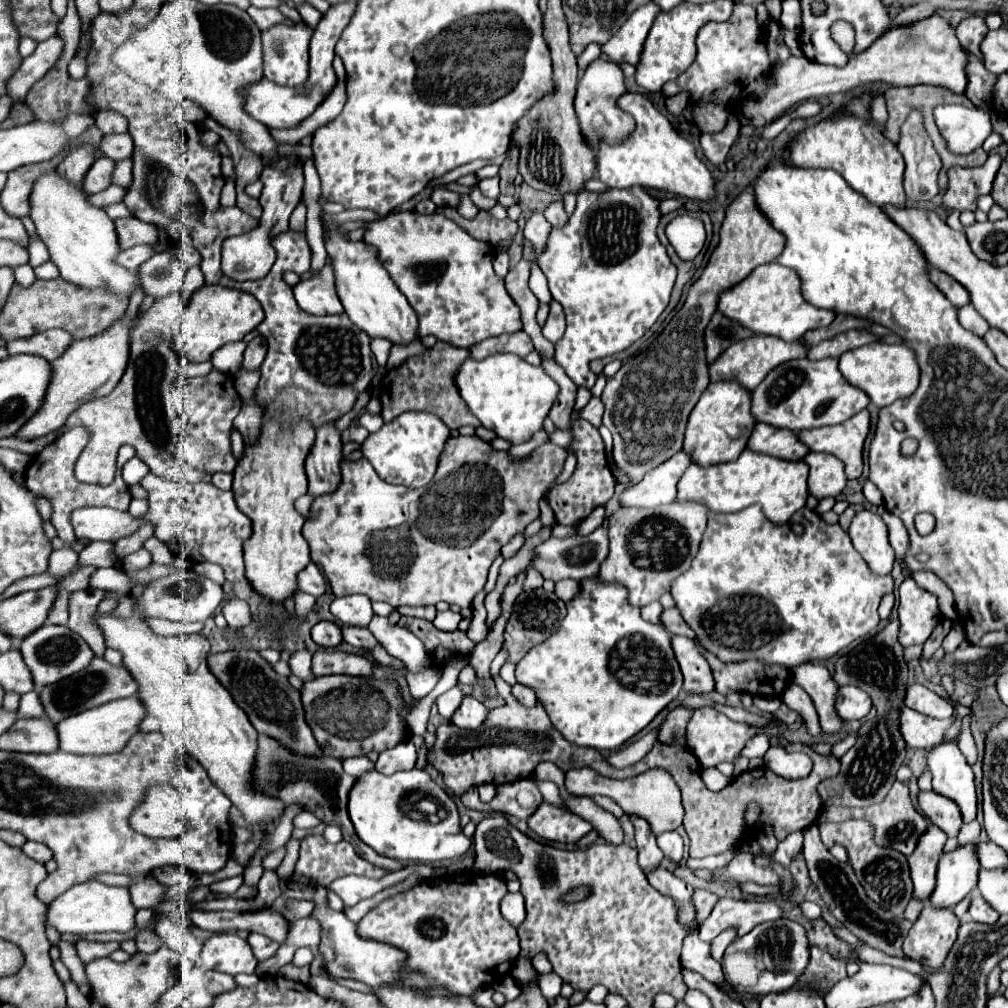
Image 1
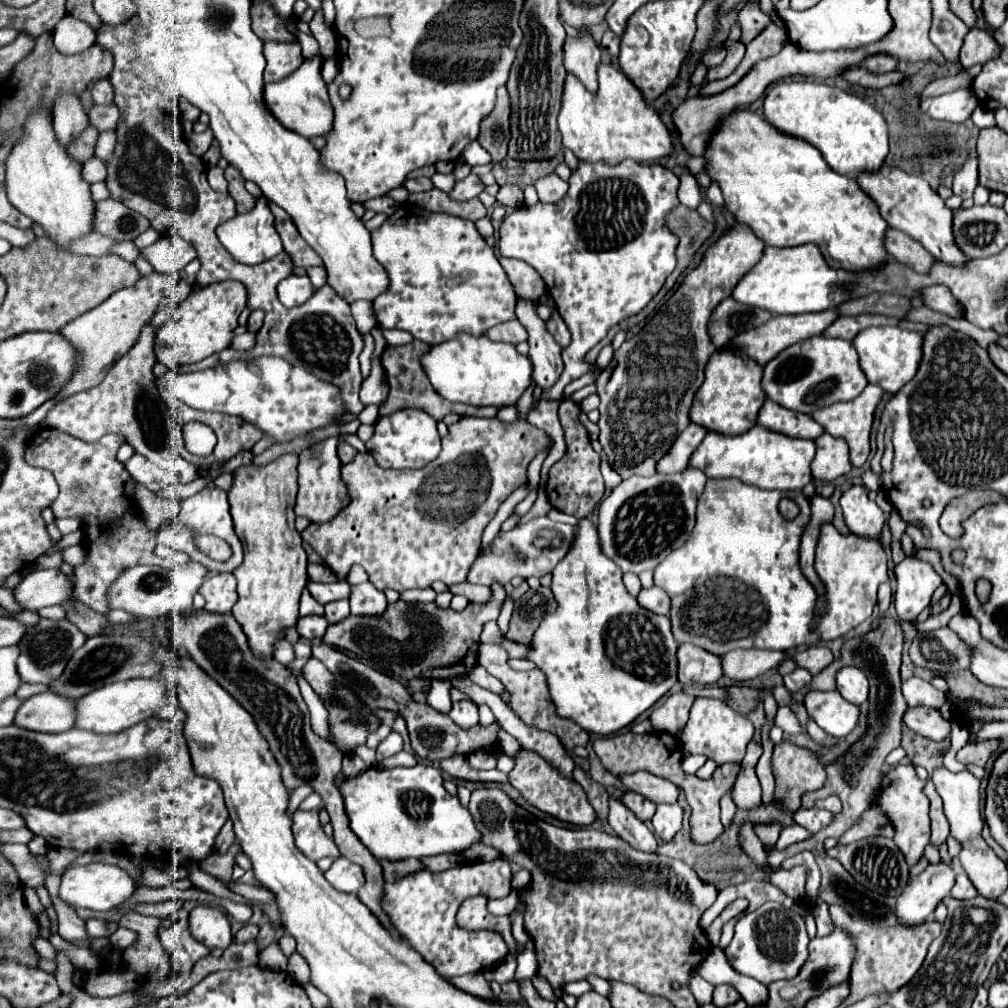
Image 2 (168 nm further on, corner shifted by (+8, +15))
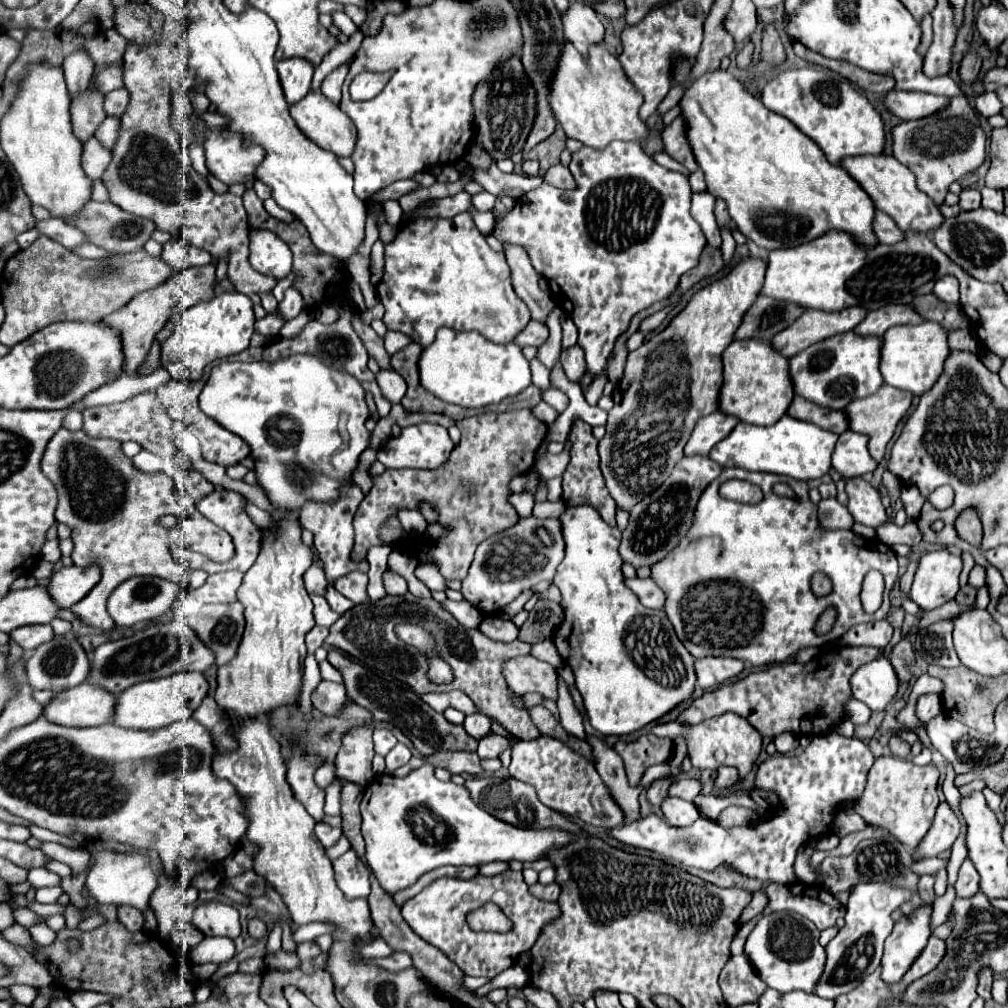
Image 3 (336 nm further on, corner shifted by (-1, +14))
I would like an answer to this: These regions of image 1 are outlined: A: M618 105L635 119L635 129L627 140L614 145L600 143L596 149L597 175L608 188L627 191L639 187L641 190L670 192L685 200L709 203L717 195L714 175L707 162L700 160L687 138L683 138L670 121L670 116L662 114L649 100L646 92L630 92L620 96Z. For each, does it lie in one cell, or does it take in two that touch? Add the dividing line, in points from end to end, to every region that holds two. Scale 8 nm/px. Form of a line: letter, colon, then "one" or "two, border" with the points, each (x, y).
A: one

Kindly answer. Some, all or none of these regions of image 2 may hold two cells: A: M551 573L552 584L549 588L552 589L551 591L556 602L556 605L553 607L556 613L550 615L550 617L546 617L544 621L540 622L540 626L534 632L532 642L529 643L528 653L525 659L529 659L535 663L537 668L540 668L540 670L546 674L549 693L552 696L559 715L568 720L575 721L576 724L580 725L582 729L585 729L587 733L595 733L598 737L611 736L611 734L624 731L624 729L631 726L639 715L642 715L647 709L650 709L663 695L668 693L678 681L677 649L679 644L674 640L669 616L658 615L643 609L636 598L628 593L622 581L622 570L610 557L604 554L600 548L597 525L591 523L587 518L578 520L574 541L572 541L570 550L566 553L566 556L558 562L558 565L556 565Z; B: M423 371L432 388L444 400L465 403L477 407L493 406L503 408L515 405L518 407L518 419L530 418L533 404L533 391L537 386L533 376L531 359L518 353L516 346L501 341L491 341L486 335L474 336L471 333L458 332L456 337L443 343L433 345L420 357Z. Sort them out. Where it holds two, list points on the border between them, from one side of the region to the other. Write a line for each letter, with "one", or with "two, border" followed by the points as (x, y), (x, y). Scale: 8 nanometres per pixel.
A: one
B: two, border (532, 377), (524, 390), (516, 403)

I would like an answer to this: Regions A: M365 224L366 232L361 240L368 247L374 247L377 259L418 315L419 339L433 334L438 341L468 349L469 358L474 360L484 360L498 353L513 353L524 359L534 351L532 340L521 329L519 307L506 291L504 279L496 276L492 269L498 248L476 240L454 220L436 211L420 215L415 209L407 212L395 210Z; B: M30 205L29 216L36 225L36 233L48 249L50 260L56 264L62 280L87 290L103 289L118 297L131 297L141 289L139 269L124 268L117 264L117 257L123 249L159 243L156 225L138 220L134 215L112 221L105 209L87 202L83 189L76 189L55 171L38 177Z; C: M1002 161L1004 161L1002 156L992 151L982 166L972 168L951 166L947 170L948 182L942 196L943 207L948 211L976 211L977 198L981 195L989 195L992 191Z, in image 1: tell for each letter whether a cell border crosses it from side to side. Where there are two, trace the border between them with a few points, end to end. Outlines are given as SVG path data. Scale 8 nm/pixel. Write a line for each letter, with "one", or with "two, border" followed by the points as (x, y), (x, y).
A: two, border (521, 329), (482, 339), (466, 348)
B: two, border (114, 221), (114, 229), (122, 249)
C: one

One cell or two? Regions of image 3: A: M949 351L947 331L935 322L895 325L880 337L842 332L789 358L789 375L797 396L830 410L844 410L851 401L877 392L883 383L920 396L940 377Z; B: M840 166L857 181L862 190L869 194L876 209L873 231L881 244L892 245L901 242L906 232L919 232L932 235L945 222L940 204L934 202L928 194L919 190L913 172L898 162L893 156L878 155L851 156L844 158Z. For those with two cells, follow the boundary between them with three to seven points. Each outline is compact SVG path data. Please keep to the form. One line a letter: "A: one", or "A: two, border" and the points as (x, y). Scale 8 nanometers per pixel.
A: two, border (880, 337), (879, 371), (884, 382)
B: two, border (876, 210), (879, 209), (886, 213), (905, 233)

